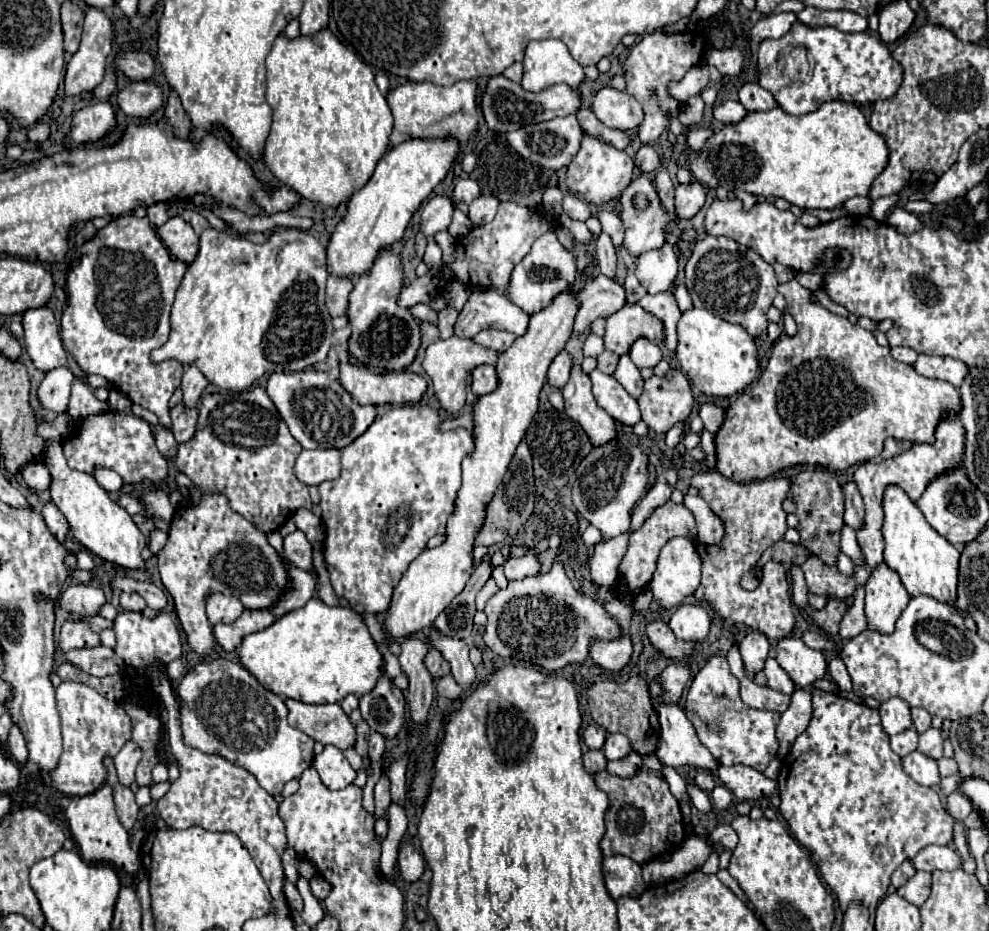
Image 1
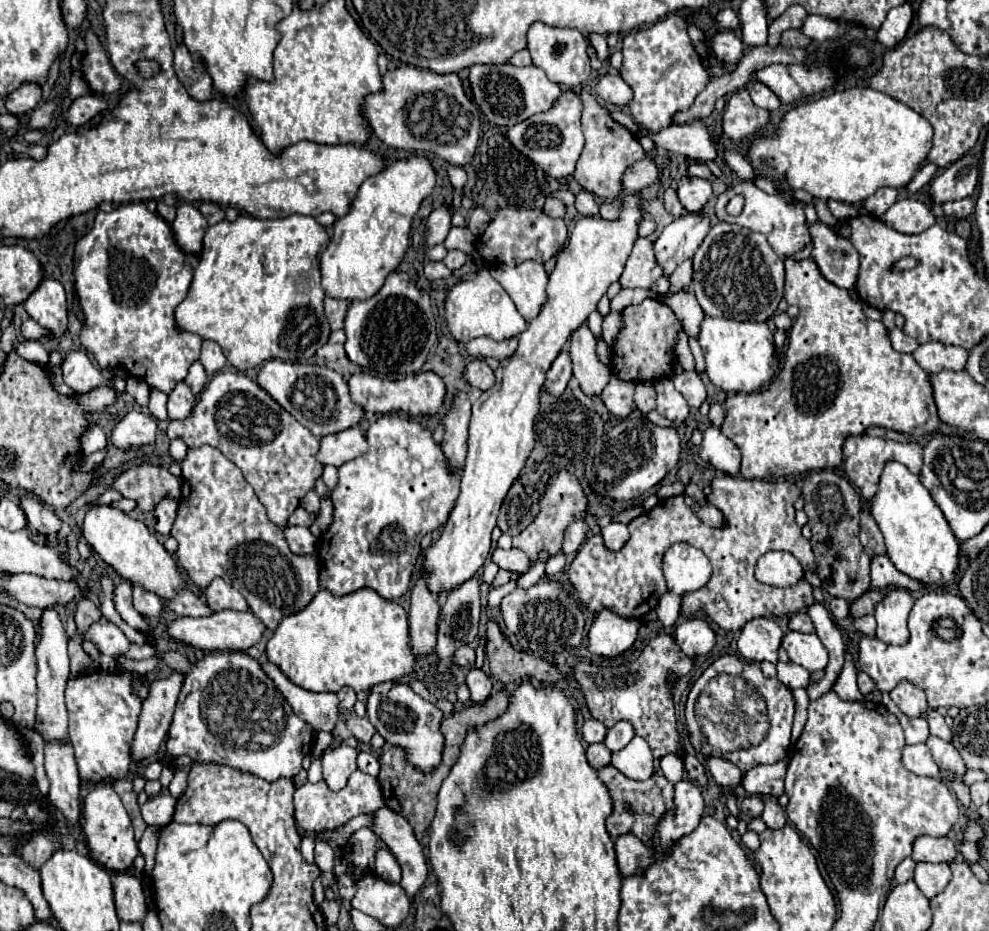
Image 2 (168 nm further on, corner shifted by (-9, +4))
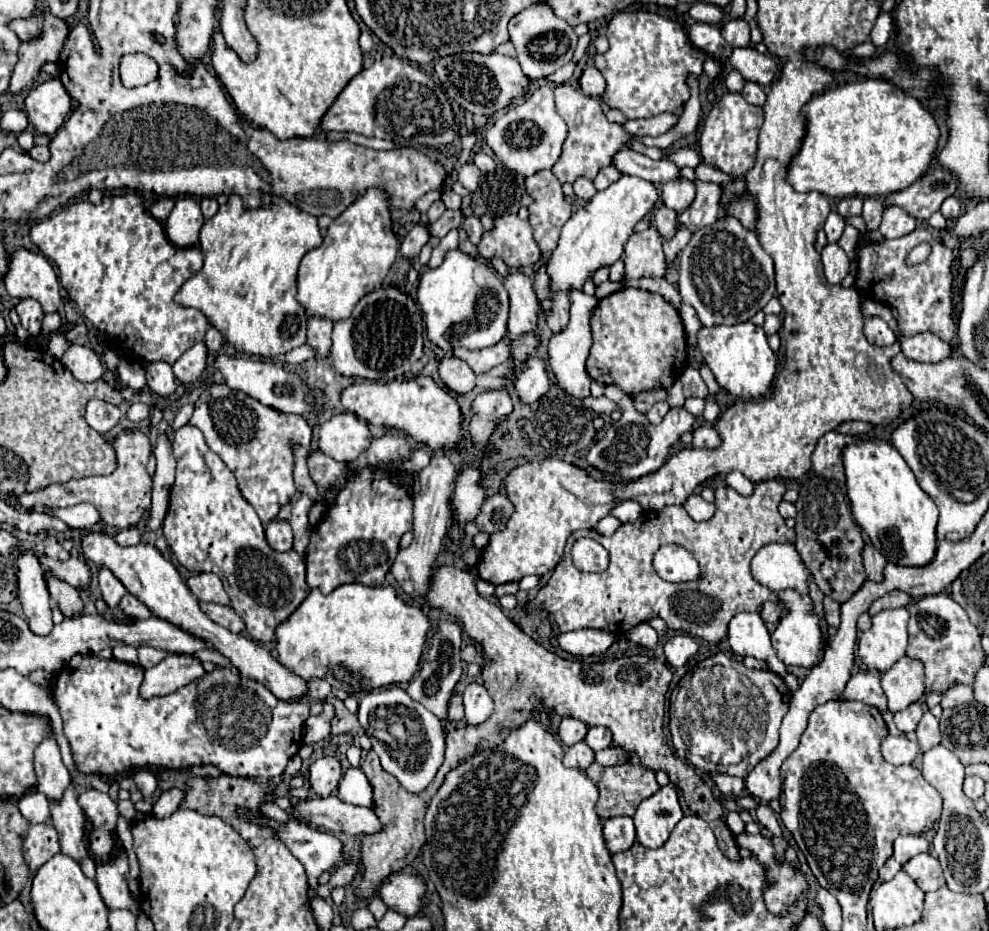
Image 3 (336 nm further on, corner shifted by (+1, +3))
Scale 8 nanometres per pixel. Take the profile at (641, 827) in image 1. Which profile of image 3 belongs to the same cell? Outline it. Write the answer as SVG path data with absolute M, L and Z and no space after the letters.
M593 762L585 774L589 780L597 786L599 790L599 800L597 800L597 814L601 818L611 818L611 816L633 816L635 808L639 802L647 796L653 796L659 790L659 784L655 782L655 772L633 762L617 764L617 766L601 766Z

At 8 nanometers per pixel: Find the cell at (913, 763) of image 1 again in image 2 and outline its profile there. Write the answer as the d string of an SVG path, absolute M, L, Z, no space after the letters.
M925 743L907 745L903 749L903 765L915 775L925 775L925 777L939 777L941 775L941 769L933 761Z

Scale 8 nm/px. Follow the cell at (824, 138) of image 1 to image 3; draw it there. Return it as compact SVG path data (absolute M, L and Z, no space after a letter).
M867 78L825 90L805 106L803 114L807 118L807 134L799 154L791 160L787 180L797 192L817 190L831 198L873 198L909 188L929 170L941 138L935 116L925 110L925 106L915 96L905 94L899 86L881 78Z

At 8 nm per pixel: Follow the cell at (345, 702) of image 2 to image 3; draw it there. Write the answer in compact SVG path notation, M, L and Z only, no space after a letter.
M311 678L311 680L307 682L307 694L309 694L313 700L323 700L329 692L331 692L331 686L329 686L323 678Z

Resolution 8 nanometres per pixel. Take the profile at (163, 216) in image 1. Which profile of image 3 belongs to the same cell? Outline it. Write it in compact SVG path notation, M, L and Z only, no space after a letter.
M161 198L159 202L155 202L155 204L151 206L151 214L153 214L157 220L165 222L165 220L169 218L173 206L175 206L175 200L173 200L173 198Z

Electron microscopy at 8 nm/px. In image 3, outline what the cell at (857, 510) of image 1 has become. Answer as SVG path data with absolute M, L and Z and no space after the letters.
M867 544L863 550L863 564L865 564L869 580L883 582L883 568L885 568L887 560L877 548L871 548L871 544Z

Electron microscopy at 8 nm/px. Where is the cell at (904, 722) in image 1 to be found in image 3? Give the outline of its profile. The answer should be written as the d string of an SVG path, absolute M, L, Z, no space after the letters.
M903 656L881 676L881 686L889 700L891 712L907 708L907 704L921 700L921 696L925 694L923 662Z

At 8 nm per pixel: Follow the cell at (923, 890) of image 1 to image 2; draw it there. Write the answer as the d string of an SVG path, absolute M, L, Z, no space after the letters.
M917 863L915 885L925 897L935 897L945 889L951 879L951 869L947 863Z

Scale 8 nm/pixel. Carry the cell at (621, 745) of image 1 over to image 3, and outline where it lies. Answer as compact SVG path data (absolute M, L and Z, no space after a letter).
M595 726L595 728L589 728L587 730L587 736L585 736L585 742L591 750L605 750L609 748L611 744L611 732L607 732L607 728L603 726Z

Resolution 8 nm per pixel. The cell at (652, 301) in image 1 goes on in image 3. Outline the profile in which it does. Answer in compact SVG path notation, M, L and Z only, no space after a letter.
M689 366L681 374L681 382L683 382L683 394L685 394L685 398L691 398L691 396L707 398L707 386L705 386L703 378L699 376L699 370L695 370L695 368Z

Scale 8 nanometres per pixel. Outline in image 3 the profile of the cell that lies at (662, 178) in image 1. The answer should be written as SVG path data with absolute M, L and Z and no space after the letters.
M659 206L659 208L655 208L655 216L653 218L655 218L653 224L659 230L659 234L665 240L671 240L675 236L675 228L677 228L677 212L671 210L671 208Z

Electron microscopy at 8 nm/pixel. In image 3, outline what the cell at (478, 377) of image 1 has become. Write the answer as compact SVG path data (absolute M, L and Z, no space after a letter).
M445 356L439 360L439 376L455 394L467 394L475 386L475 374L467 364L463 364L463 360L455 356Z

